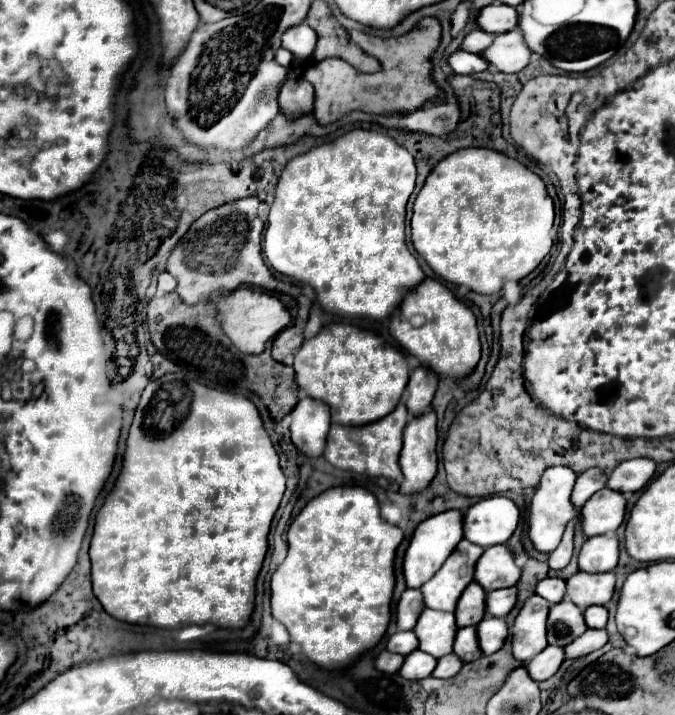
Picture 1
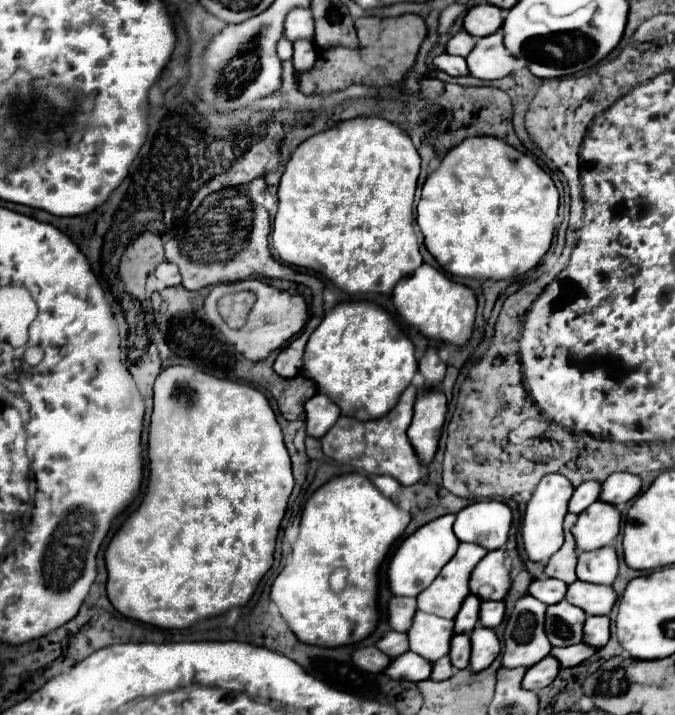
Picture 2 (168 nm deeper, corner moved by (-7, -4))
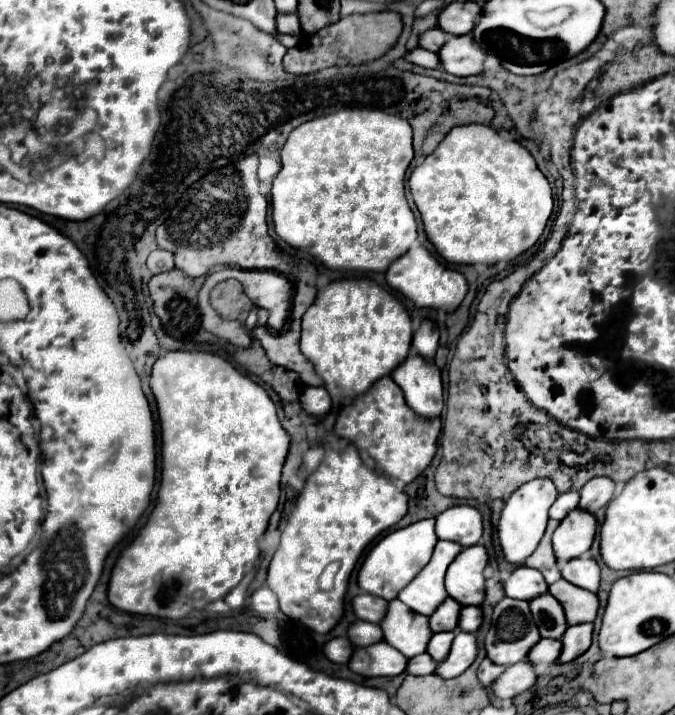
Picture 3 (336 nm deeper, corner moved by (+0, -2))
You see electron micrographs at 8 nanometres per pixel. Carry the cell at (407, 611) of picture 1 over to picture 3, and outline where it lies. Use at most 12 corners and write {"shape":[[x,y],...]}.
{"shape":[[360,593],[354,613],[362,621],[378,623],[388,601]]}

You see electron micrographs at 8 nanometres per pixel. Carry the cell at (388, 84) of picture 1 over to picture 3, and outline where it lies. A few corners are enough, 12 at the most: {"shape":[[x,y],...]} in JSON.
{"shape":[[392,11],[348,15],[304,37],[284,69],[308,75],[384,57],[402,33]]}

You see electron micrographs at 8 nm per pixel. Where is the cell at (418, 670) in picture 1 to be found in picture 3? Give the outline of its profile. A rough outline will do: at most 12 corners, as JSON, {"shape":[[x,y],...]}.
{"shape":[[382,641],[358,647],[348,667],[364,677],[406,673],[408,659]]}

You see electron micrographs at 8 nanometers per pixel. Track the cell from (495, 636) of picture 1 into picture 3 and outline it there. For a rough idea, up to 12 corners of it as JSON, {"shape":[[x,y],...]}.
{"shape":[[458,631],[450,655],[436,667],[444,679],[462,675],[478,655],[474,633]]}

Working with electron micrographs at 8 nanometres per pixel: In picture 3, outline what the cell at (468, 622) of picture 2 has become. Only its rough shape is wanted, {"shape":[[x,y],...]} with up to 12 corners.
{"shape":[[448,597],[430,615],[430,629],[456,631],[460,603]]}

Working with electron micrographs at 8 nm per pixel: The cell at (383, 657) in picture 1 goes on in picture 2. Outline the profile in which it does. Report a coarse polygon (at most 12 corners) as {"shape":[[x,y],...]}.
{"shape":[[361,647],[351,653],[357,667],[381,673],[389,657],[375,647]]}

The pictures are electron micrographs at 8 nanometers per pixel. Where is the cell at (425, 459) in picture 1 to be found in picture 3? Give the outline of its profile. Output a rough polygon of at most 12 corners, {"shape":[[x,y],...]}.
{"shape":[[410,355],[392,379],[422,419],[442,413],[442,379],[434,363]]}

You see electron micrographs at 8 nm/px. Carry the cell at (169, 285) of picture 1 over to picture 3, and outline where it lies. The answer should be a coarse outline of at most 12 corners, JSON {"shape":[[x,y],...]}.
{"shape":[[156,249],[148,257],[152,273],[172,271],[174,259],[170,251]]}

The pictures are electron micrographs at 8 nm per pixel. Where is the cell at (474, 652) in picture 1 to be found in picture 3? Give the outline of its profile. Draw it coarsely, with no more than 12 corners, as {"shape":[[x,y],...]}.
{"shape":[[452,631],[434,633],[426,651],[436,663],[448,657]]}

